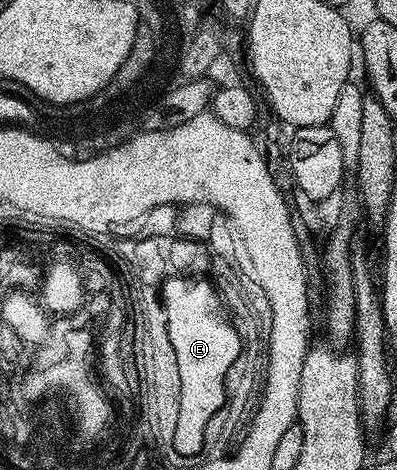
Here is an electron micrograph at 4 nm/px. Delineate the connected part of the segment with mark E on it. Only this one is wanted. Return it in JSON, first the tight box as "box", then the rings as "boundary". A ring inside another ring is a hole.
{"box":[166,278,238,452],"boundary":[[[191,278],[187,283],[174,282],[166,287],[166,303],[170,310],[171,335],[177,347],[178,364],[182,371],[182,399],[184,406],[179,415],[178,431],[174,438],[177,452],[198,452],[205,413],[214,411],[222,399],[222,377],[238,348],[234,331],[219,319],[210,294],[209,278]],[[202,391],[206,391],[206,404],[202,404]]]}

